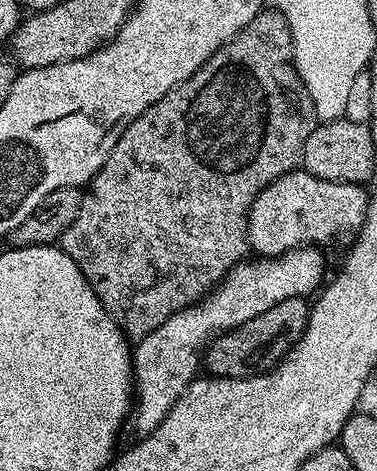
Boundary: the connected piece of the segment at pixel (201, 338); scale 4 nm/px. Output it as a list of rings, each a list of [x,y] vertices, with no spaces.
[[[316,245],[299,247],[287,251],[285,255],[256,257],[251,261],[237,263],[199,303],[191,303],[189,307],[176,311],[169,319],[162,321],[162,325],[158,325],[154,333],[146,333],[146,337],[142,337],[135,344],[132,353],[132,381],[137,436],[150,435],[154,429],[158,429],[158,425],[164,420],[166,413],[170,413],[180,394],[197,378],[199,371],[196,370],[201,370],[202,367],[202,352],[209,346],[213,336],[242,326],[246,321],[266,313],[266,309],[270,309],[278,301],[308,297],[321,290],[325,279],[324,255],[320,251],[323,250]]]

